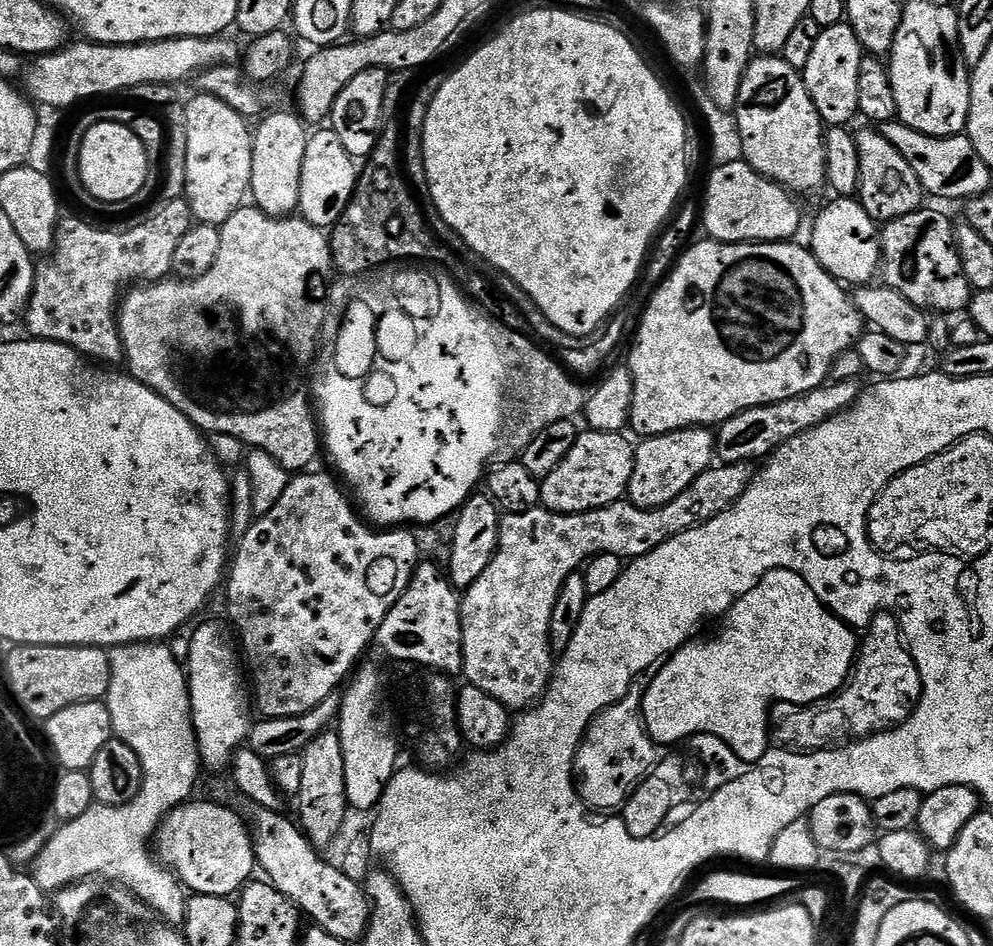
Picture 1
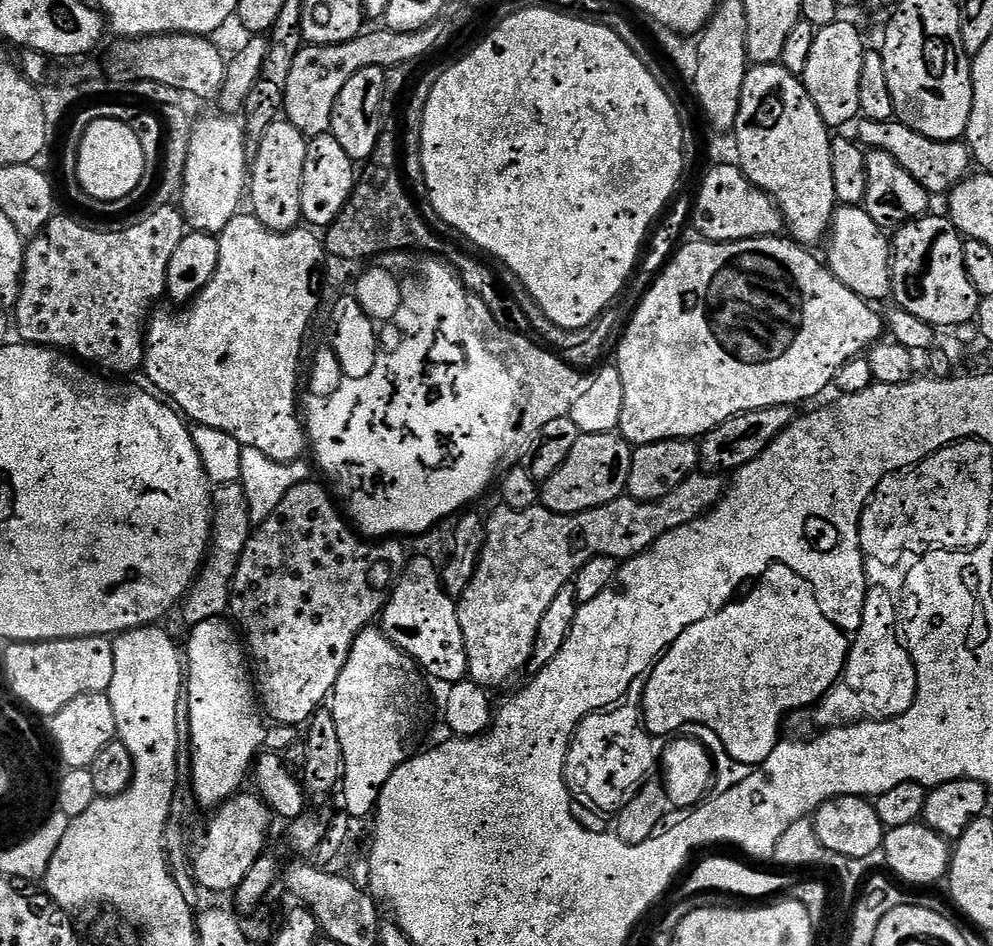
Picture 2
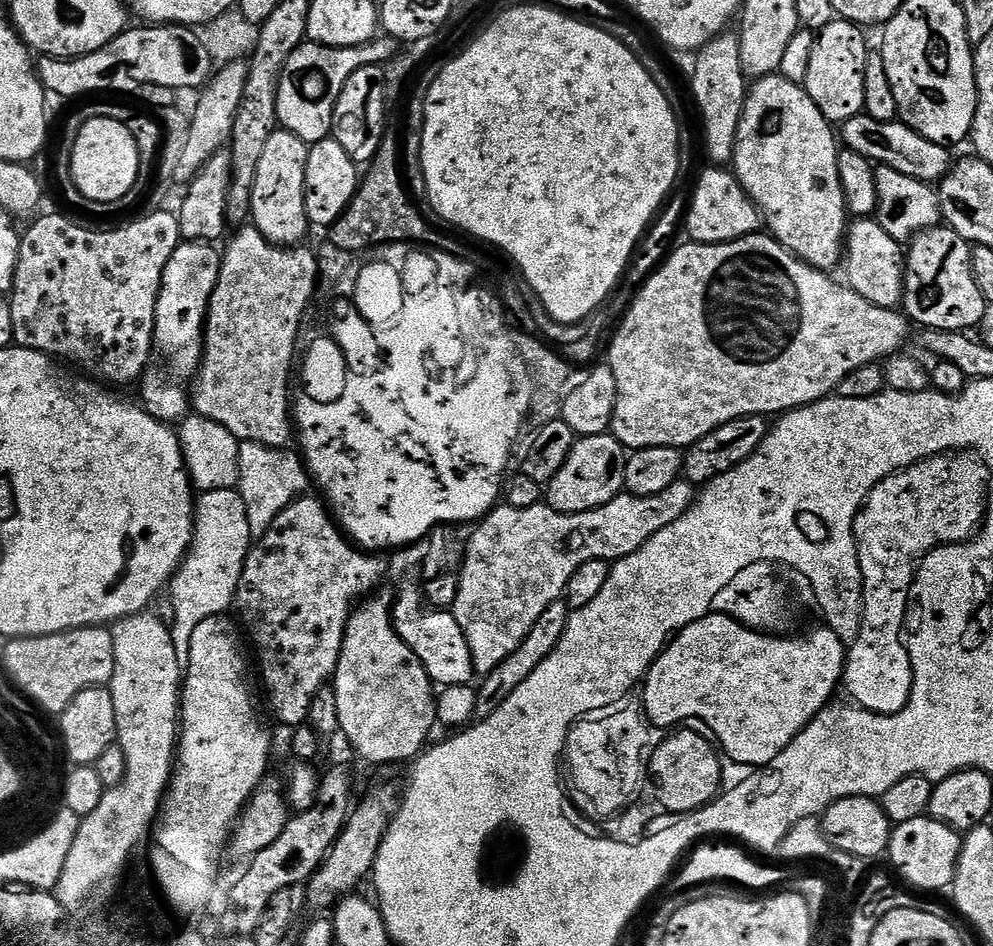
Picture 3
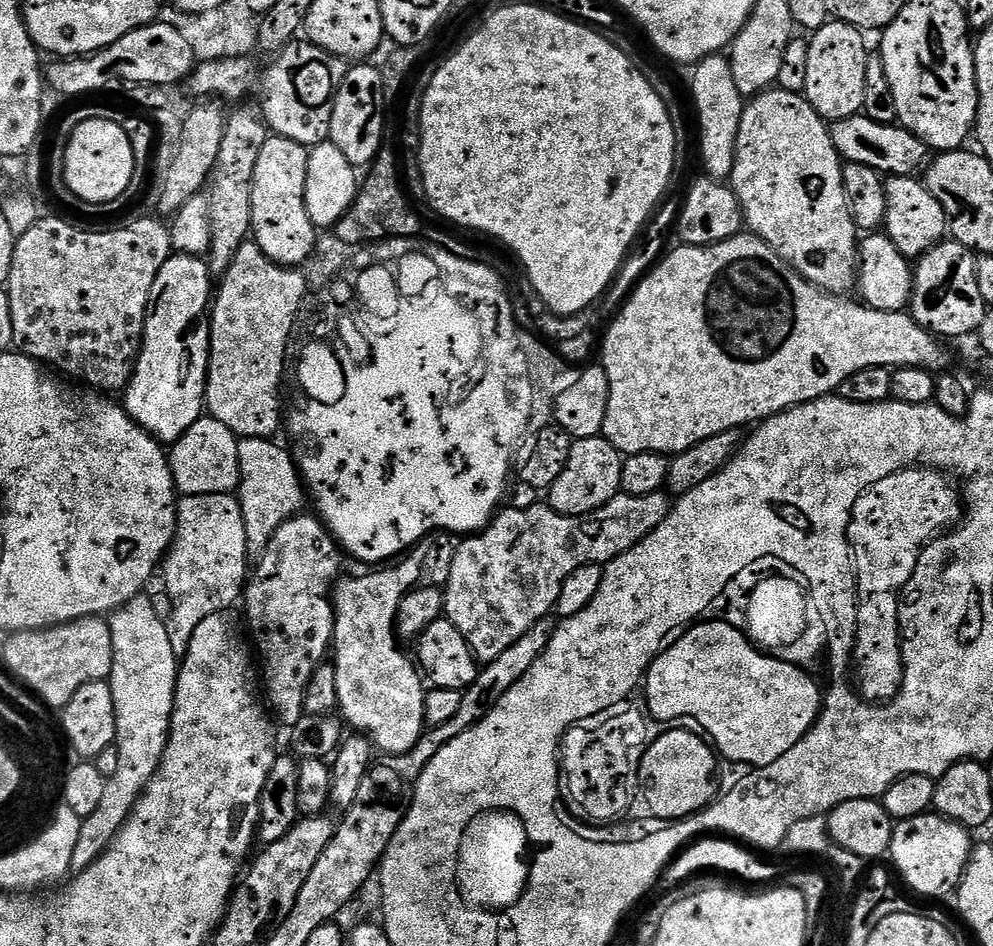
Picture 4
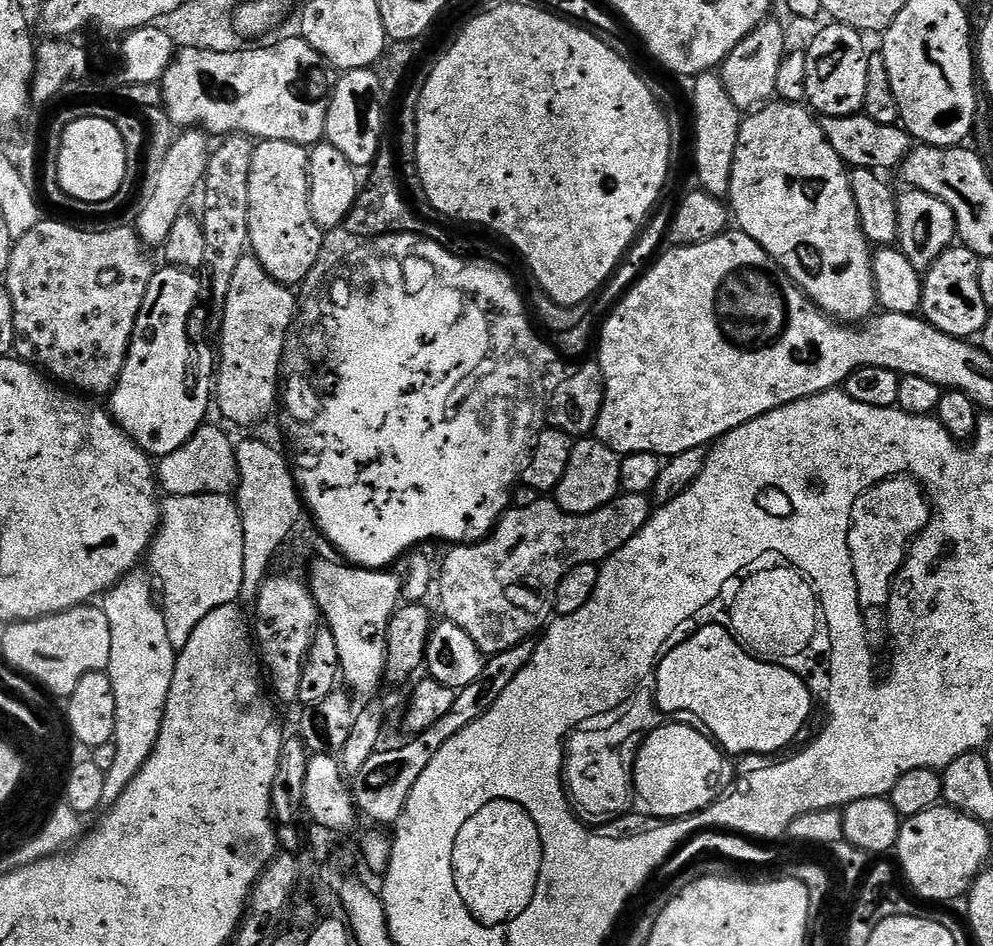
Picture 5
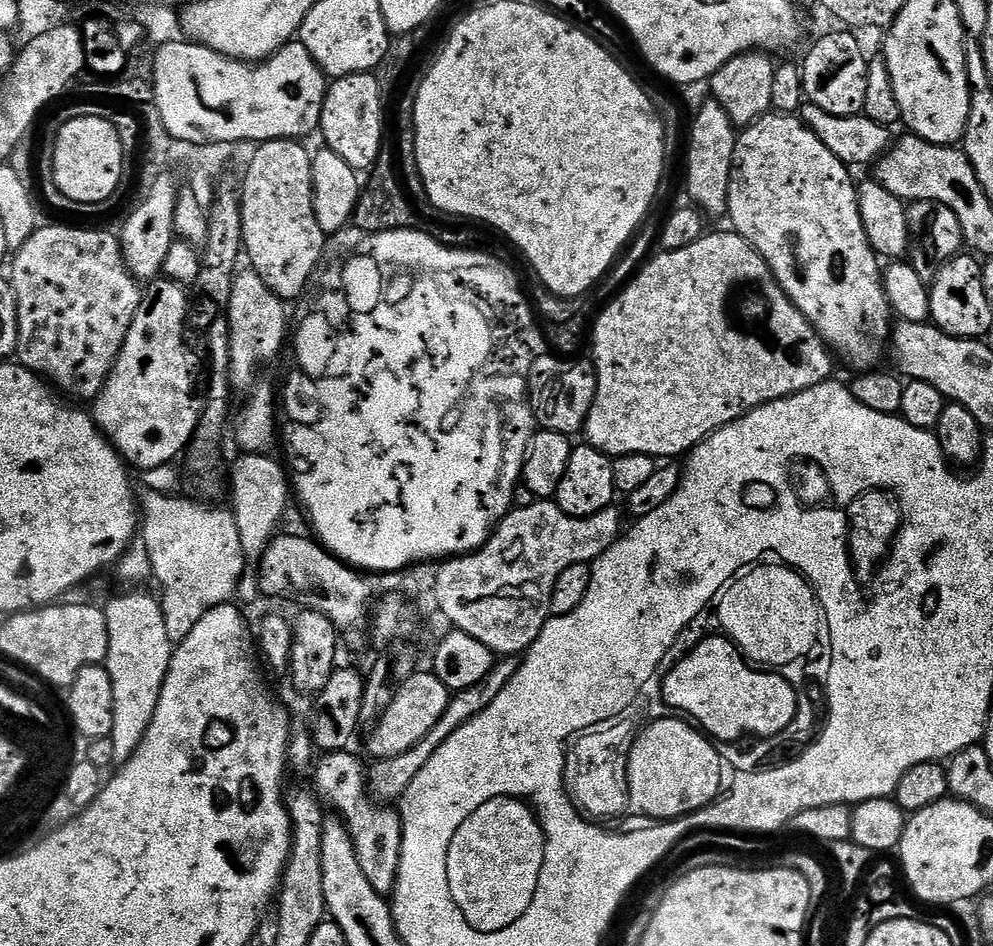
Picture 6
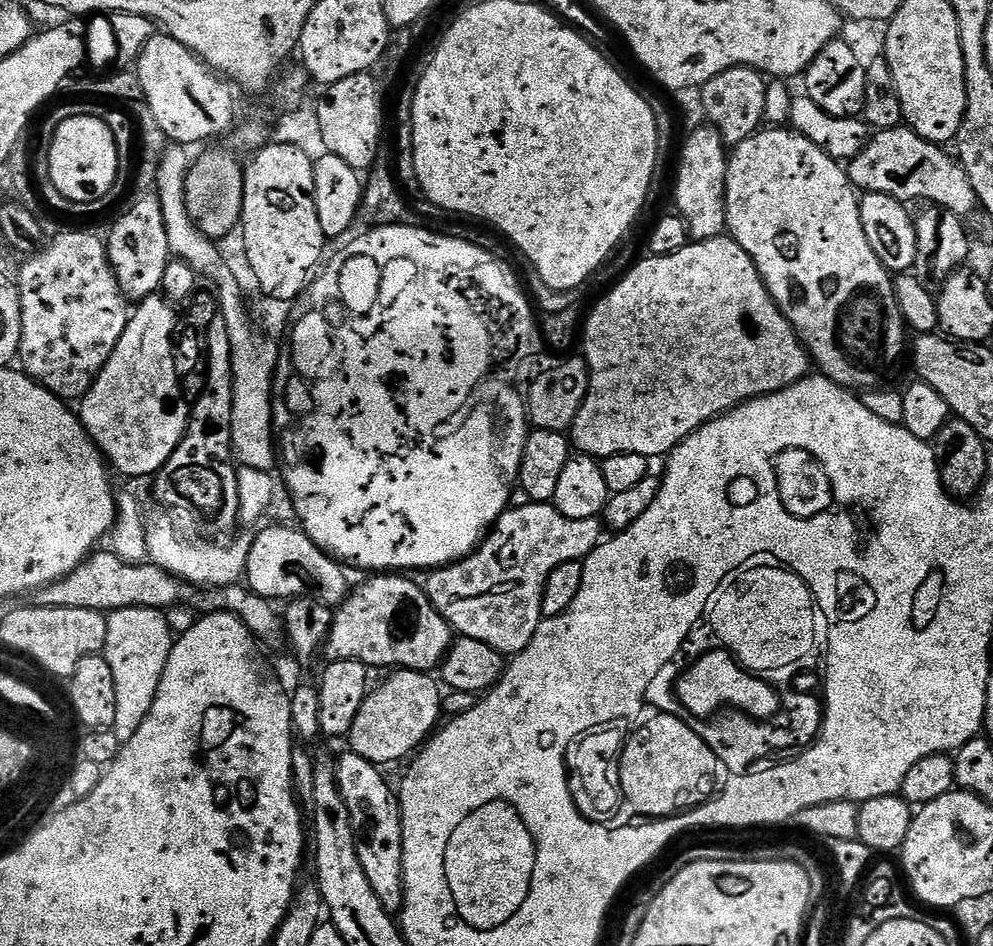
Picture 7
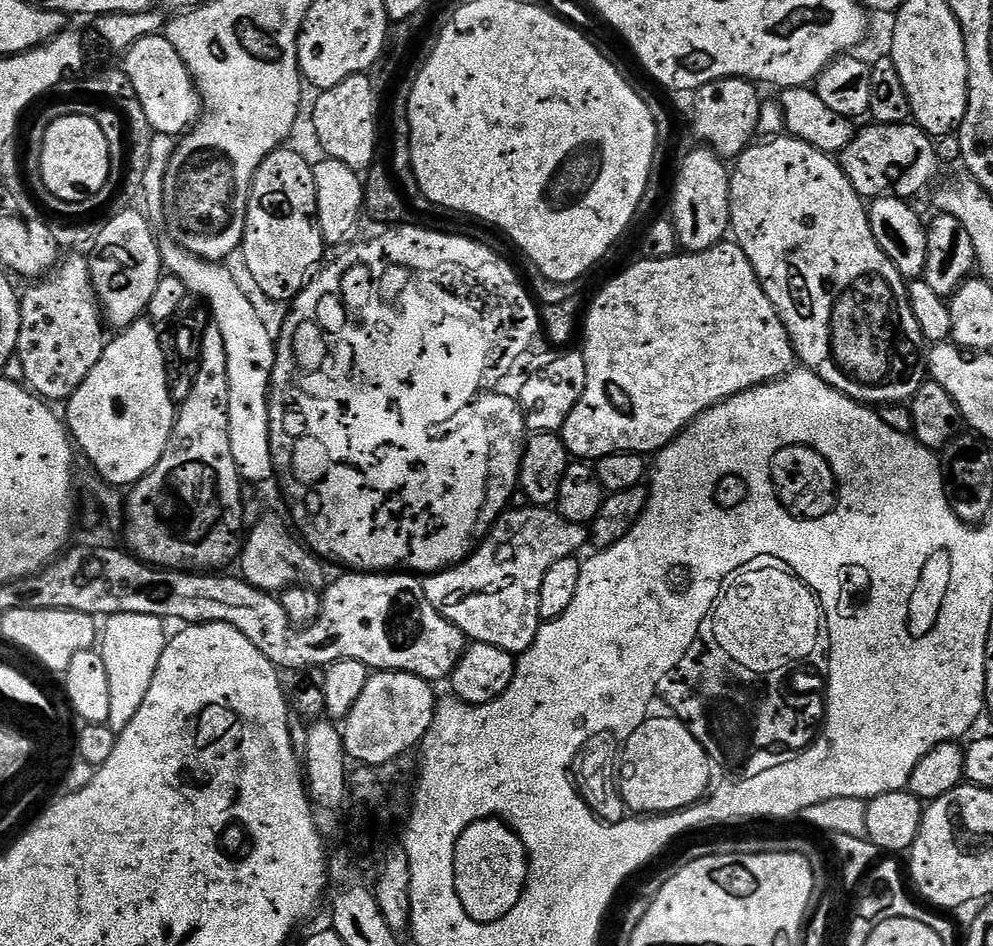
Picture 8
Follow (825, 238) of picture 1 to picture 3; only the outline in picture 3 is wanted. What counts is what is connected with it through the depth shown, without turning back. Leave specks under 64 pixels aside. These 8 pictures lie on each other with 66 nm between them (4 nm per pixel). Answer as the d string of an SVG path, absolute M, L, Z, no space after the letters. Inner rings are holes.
M856 218L846 229L846 243L842 269L848 275L847 287L853 288L866 302L893 310L901 307L904 299L904 261L901 241L890 238L874 218Z

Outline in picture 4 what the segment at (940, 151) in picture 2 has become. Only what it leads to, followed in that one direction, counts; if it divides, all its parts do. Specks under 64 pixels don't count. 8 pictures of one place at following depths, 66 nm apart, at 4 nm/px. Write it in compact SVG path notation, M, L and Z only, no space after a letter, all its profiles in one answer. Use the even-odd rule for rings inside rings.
M861 114L835 121L830 131L841 161L870 166L875 172L888 176L915 177L925 167L930 156L928 145L921 142L912 132L900 127L899 123L874 122L869 116Z

